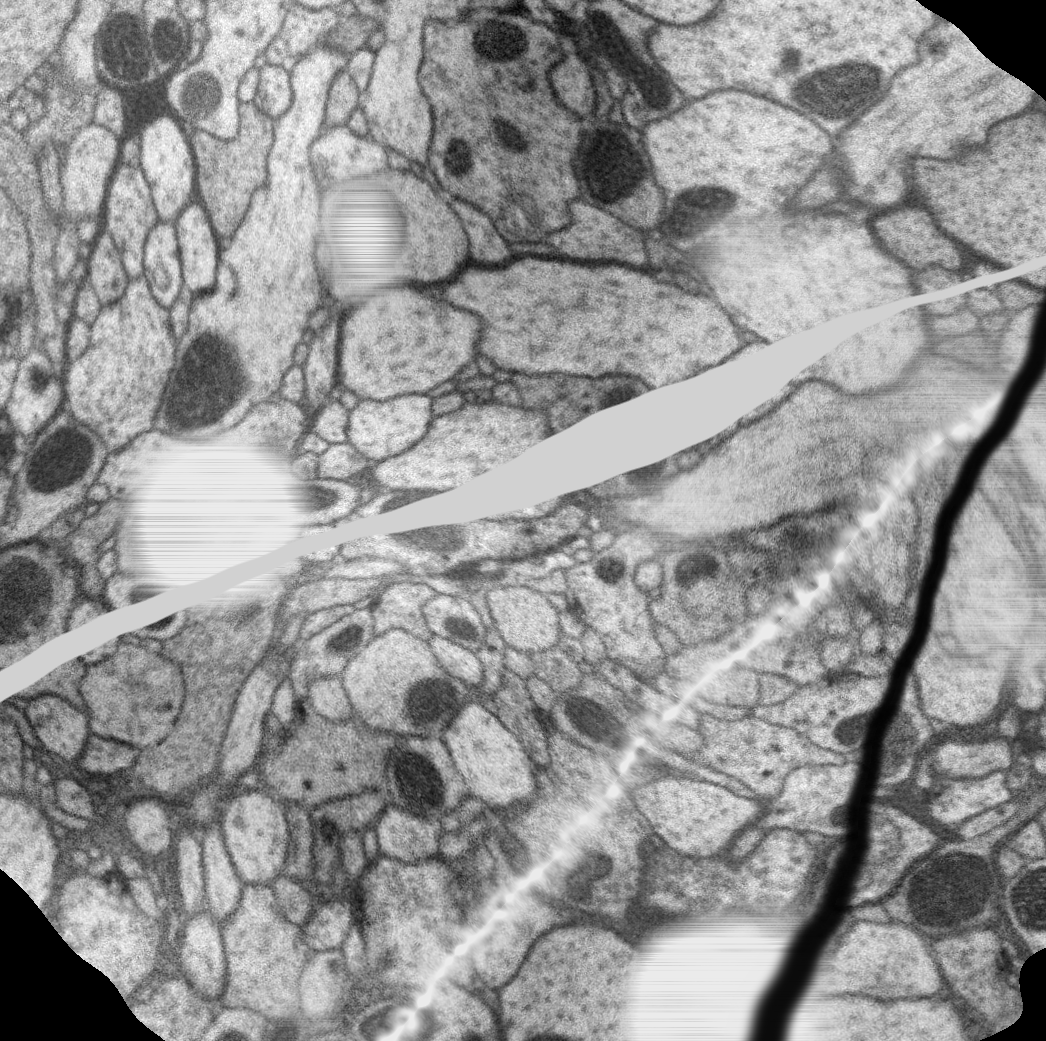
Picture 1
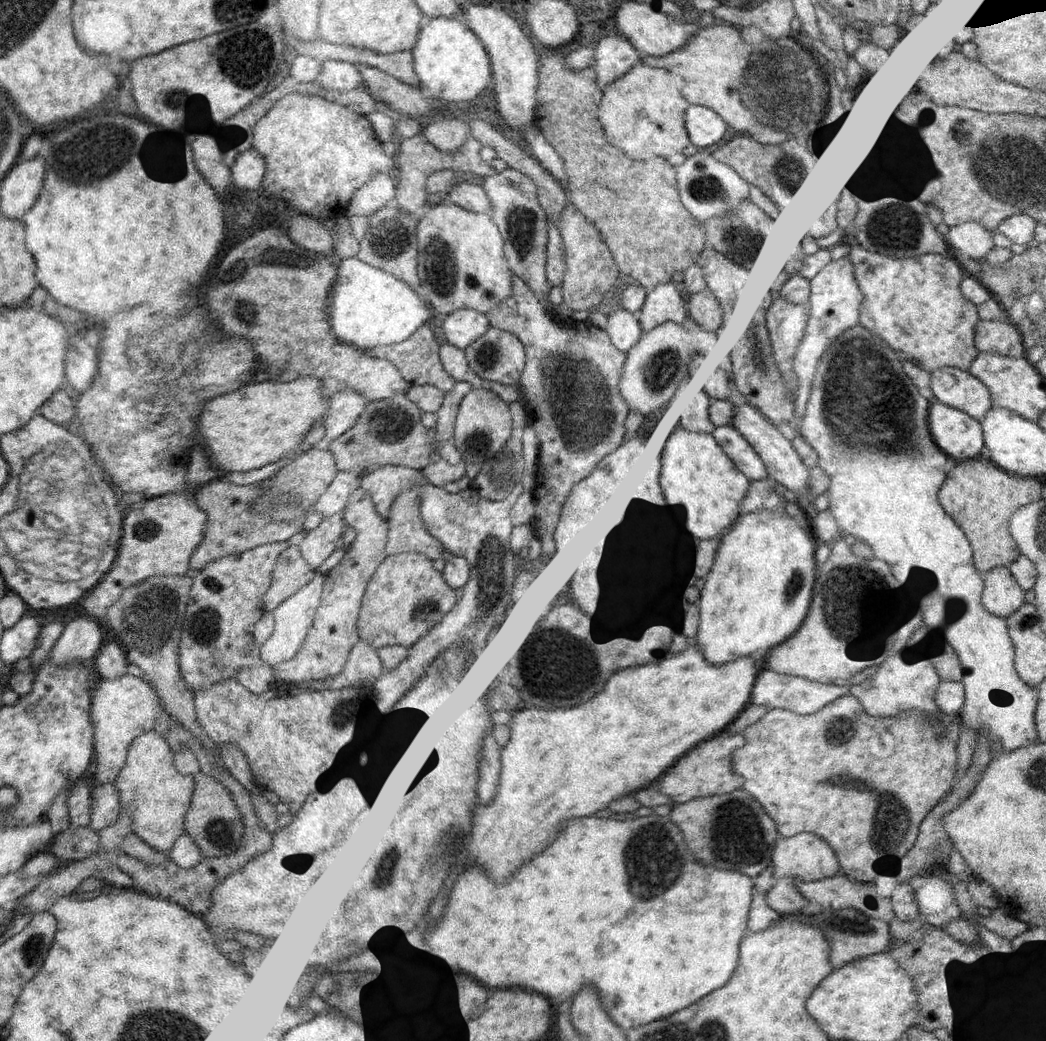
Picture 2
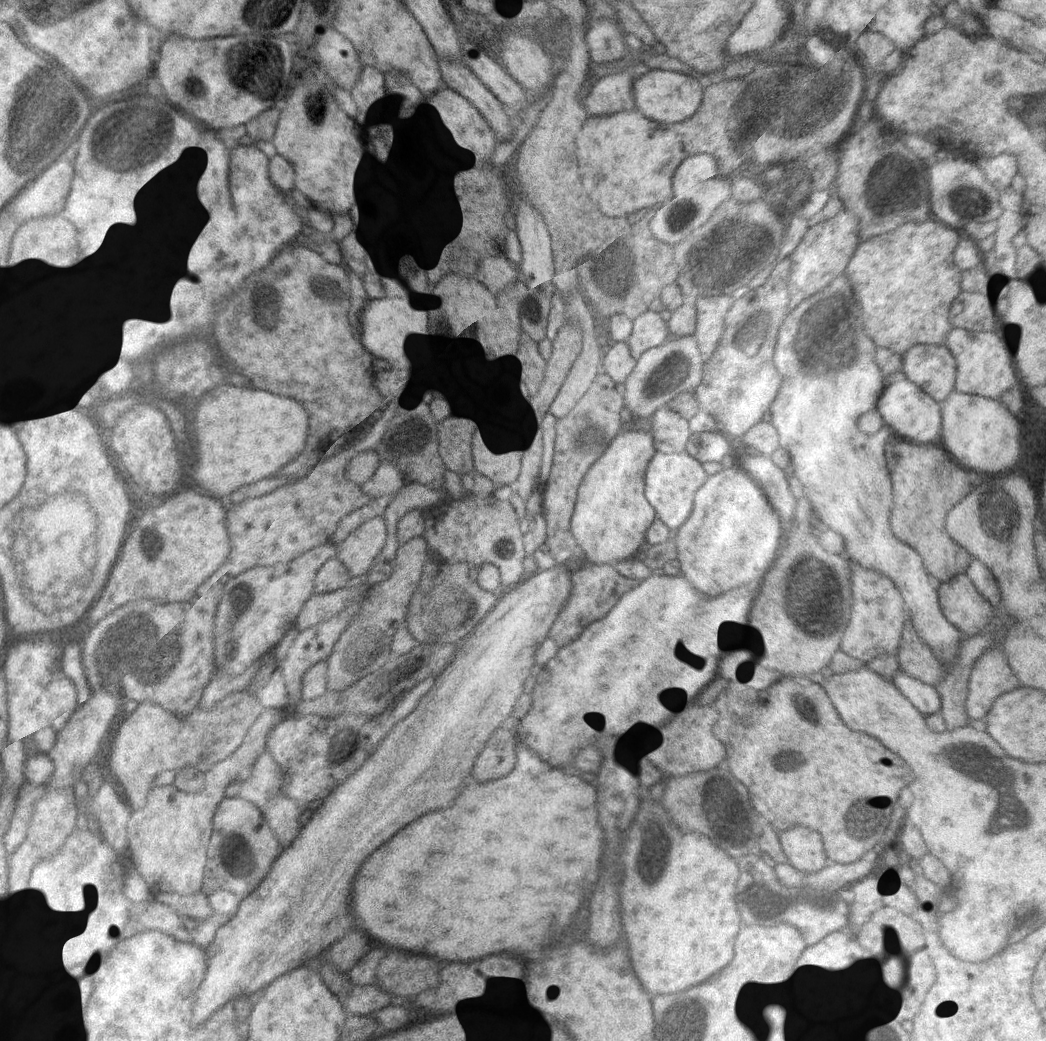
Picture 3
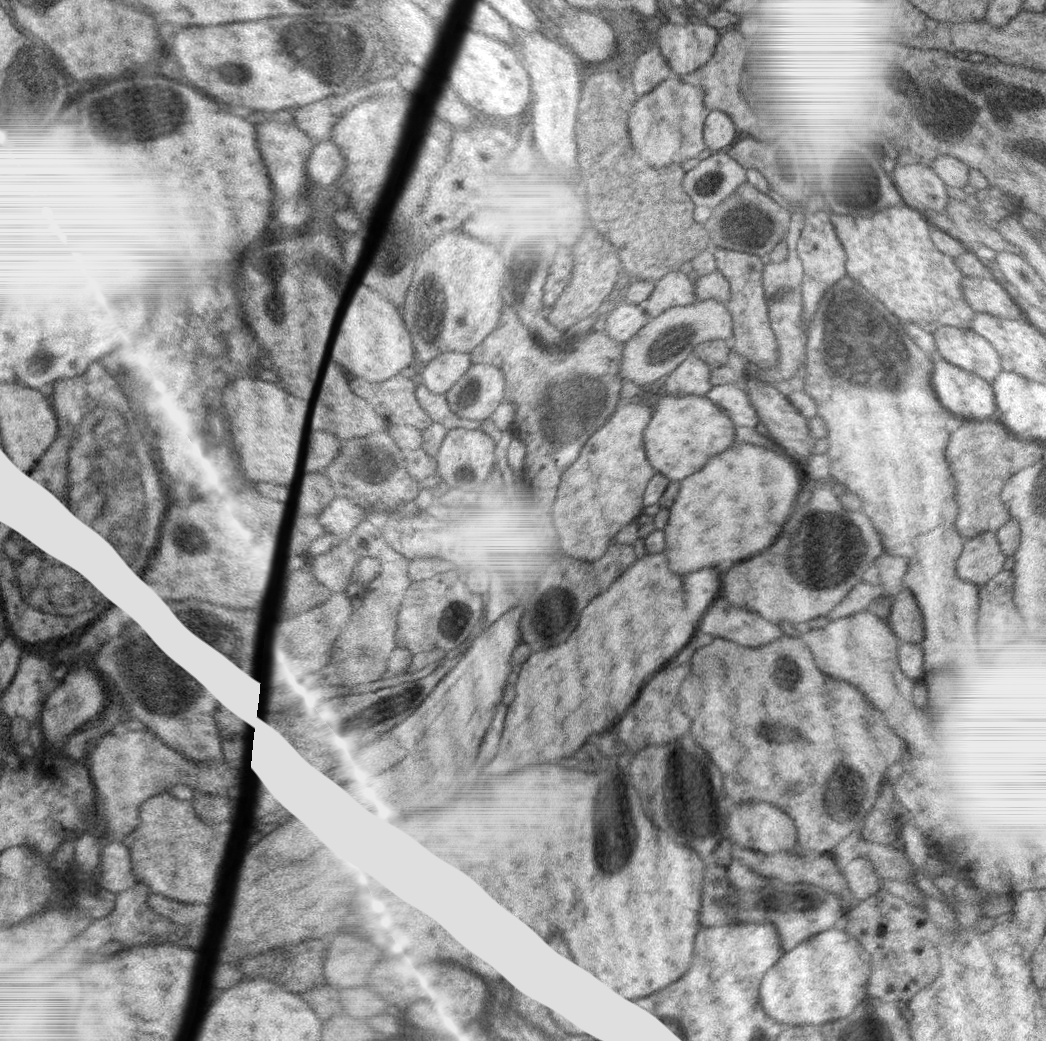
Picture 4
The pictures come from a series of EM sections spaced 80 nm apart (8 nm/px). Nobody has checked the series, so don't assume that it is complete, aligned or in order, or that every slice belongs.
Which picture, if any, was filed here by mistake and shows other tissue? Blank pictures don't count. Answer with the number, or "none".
none

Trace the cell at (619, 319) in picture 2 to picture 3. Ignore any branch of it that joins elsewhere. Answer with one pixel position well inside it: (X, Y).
(619, 364)

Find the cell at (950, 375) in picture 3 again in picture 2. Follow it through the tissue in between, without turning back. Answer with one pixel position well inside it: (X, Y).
(955, 387)

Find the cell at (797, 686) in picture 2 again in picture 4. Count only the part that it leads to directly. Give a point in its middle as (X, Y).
(722, 621)

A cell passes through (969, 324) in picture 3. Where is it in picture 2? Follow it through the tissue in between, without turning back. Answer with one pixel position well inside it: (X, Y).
(1003, 338)

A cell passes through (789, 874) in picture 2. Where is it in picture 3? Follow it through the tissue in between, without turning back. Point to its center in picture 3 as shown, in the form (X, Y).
(804, 848)

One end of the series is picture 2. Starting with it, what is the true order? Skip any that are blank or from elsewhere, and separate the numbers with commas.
2, 4, 1, 3

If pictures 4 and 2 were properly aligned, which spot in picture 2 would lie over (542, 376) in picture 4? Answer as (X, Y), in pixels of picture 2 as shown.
(562, 364)

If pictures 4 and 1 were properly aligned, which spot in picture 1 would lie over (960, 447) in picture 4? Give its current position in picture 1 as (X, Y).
(232, 213)

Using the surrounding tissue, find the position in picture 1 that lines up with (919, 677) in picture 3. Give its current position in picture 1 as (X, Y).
(347, 82)

